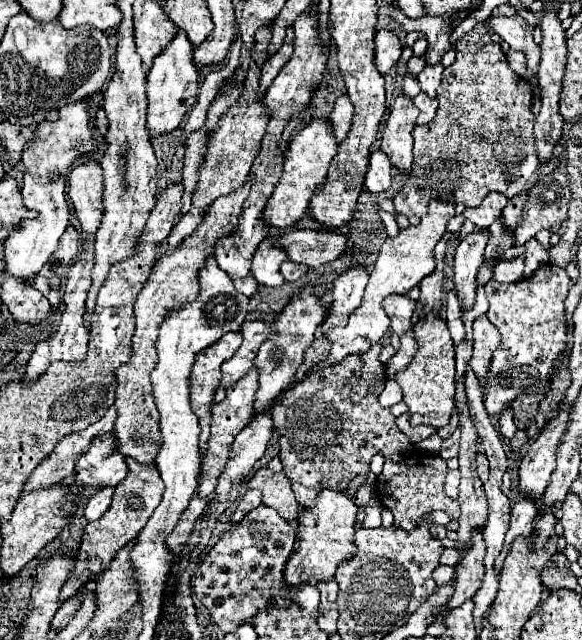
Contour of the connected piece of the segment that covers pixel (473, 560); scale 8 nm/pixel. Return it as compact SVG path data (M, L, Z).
M475 529L471 533L471 543L465 549L463 559L457 563L455 595L449 601L451 609L463 605L481 587L481 581L483 581L483 575L485 575L485 567L483 567L485 551L487 551L487 543L483 539L483 529Z

